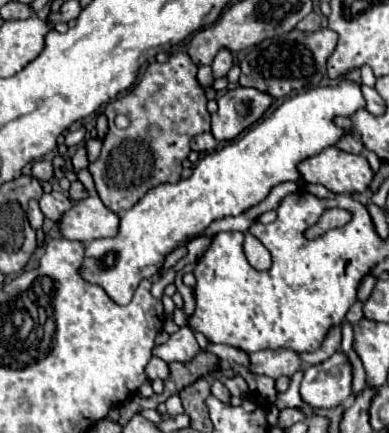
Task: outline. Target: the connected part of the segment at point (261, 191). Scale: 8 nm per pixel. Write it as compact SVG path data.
M341 81L335 87L317 87L287 99L273 115L249 129L243 137L225 145L221 151L203 155L189 179L173 185L157 185L133 209L121 213L119 233L115 237L85 243L85 257L79 269L81 277L101 285L117 305L127 305L139 281L153 279L173 249L203 233L213 221L241 215L261 203L277 183L299 181L299 161L335 145L345 133L333 123L333 117L353 115L361 107L365 107L361 89L351 81Z

